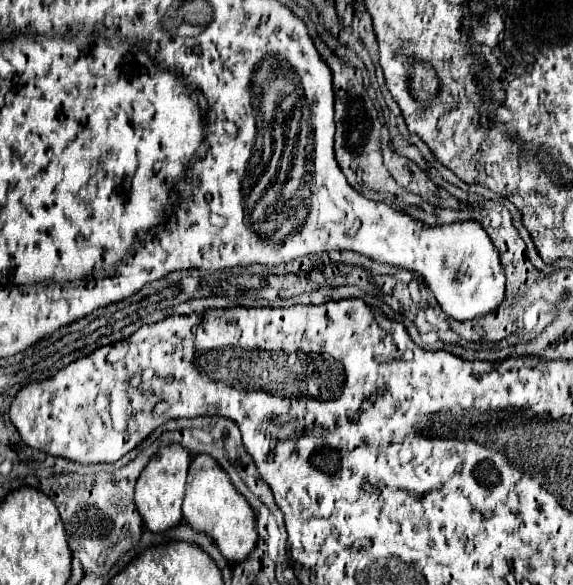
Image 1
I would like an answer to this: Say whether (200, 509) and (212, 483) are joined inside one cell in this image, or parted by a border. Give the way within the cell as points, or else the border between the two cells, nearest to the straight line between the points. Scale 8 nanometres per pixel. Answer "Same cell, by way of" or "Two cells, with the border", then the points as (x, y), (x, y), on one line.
Same cell, by way of (201, 494)

